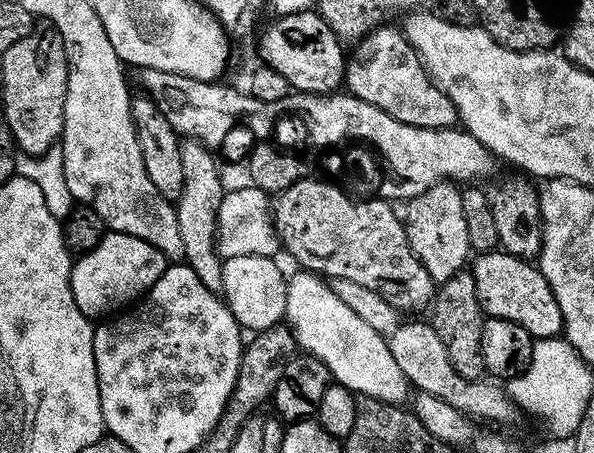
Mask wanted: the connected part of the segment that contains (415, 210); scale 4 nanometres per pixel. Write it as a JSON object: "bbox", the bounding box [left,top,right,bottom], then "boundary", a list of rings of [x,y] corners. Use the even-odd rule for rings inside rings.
{"bbox":[406,189,470,284],"boundary":[[[435,189],[428,190],[407,203],[406,229],[410,248],[416,253],[426,272],[430,272],[433,282],[439,284],[465,269],[470,258],[470,245],[462,200],[459,196],[443,198],[436,193],[440,192]]]}

